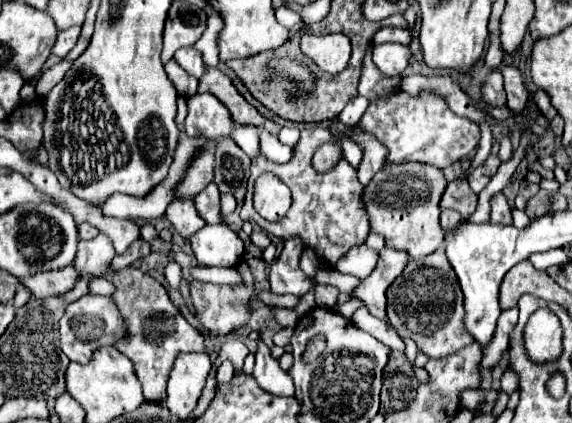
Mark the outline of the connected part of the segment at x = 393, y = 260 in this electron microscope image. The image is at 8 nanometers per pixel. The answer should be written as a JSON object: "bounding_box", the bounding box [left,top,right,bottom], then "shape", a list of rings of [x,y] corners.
{"bounding_box":[338,248,408,322],"shape":[[[392,248],[380,250],[378,264],[376,264],[374,272],[368,278],[364,278],[350,294],[340,293],[338,303],[341,304],[352,300],[352,298],[358,298],[358,300],[364,302],[364,306],[368,308],[368,312],[372,316],[388,322],[388,316],[386,316],[386,290],[396,280],[396,276],[400,276],[406,262],[408,262],[408,256],[404,252],[392,250]]]}

